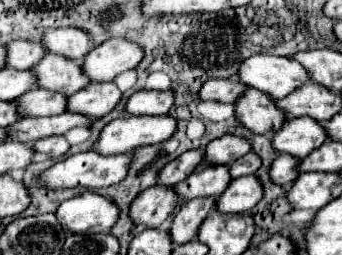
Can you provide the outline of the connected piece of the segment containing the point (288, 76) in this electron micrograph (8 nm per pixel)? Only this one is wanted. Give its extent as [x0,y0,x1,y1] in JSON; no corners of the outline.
[238,55,310,99]

